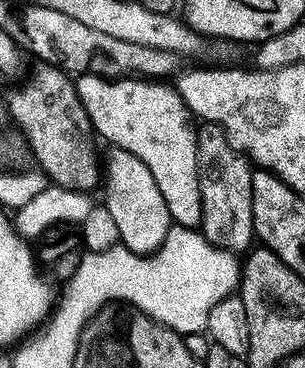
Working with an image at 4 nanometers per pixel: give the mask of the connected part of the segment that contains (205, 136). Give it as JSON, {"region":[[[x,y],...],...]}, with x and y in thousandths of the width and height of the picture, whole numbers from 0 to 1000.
{"region":[[[662,332],[646,361],[646,478],[659,516],[662,639],[738,682],[803,688],[836,649],[830,625],[830,470],[820,435],[751,391],[738,353],[702,334]]]}

